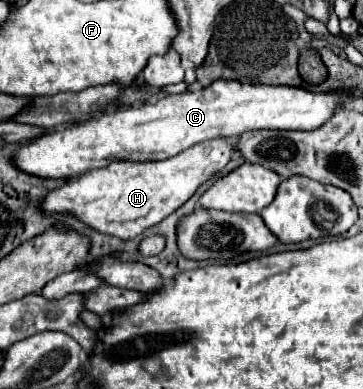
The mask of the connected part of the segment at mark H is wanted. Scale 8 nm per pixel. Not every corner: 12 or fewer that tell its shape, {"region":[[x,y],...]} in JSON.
{"region":[[215,137],[161,161],[113,161],[51,191],[47,213],[131,239],[237,151]]}

